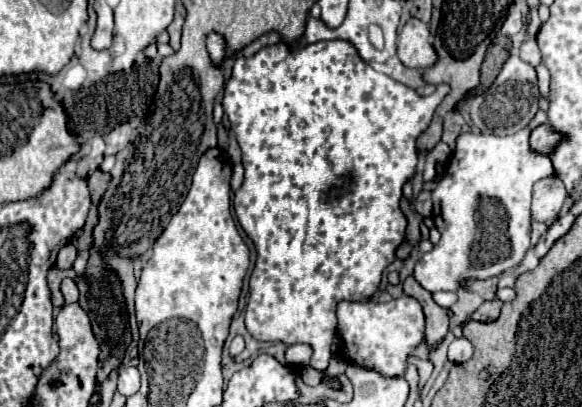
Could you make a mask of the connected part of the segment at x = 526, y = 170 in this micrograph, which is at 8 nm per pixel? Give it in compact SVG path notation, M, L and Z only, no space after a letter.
M539 111L535 115L535 121L519 133L507 137L465 133L457 139L457 149L445 167L443 179L433 189L433 221L441 233L441 241L433 247L433 251L421 255L413 271L415 281L423 289L427 289L429 293L457 291L465 281L495 277L521 263L521 259L529 249L529 239L531 239L531 215L529 215L531 187L539 179L553 175L551 159L531 153L529 149L531 129L543 123L545 119L547 115Z

